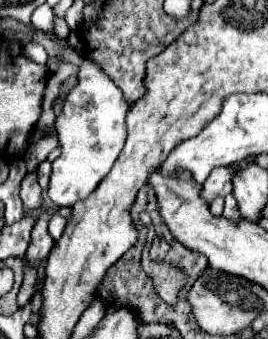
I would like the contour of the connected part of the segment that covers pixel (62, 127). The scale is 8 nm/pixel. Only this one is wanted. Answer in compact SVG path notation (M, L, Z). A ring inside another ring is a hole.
M88 59L80 65L78 85L70 93L78 93L78 99L68 99L64 103L61 115L55 121L59 147L62 149L62 153L52 163L52 175L50 175L50 187L48 187L48 197L58 207L72 207L76 201L88 197L98 187L98 183L108 175L108 171L114 165L114 159L120 155L120 151L124 147L124 141L126 141L124 117L130 109L122 91L108 79L108 75L98 65L94 65L92 61L88 63Z

